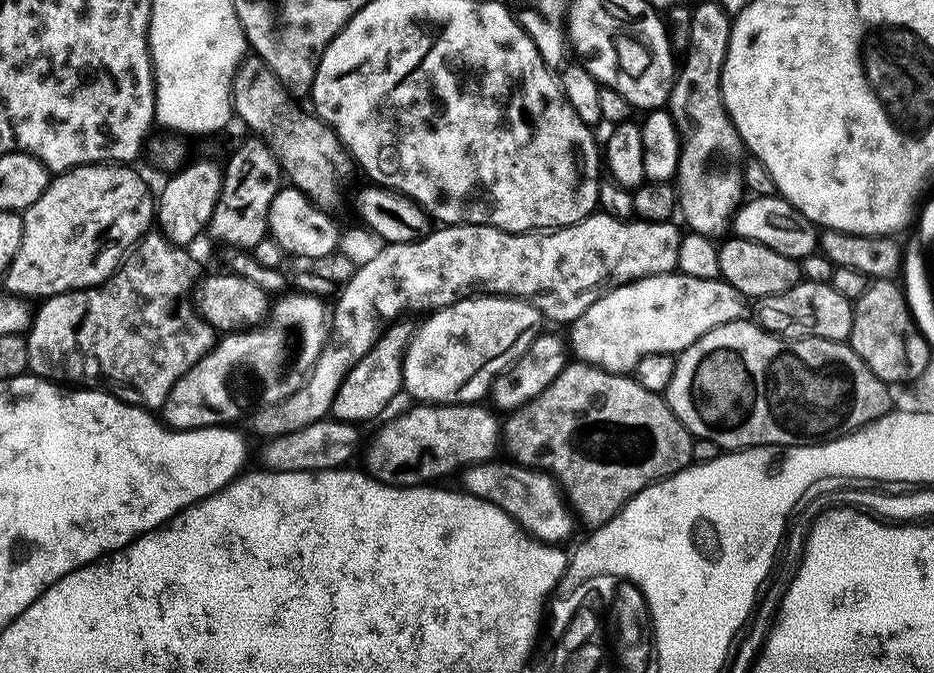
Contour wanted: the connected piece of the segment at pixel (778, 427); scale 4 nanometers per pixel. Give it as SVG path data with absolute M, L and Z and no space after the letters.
M747 318L731 320L722 326L714 326L702 338L698 338L689 348L679 353L674 370L674 378L670 378L670 386L666 393L666 399L672 412L680 421L686 425L693 437L701 436L716 440L721 450L735 450L738 448L757 448L763 444L774 444L777 446L791 446L794 444L810 444L831 440L837 436L846 436L857 428L880 420L886 413L893 411L893 389L884 383L862 358L852 349L851 343L842 340L823 340L817 336L802 336L799 338L785 338L777 336L774 332L768 332L761 328L759 323Z

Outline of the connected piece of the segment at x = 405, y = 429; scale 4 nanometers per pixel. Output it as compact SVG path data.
M420 402L412 407L416 408L408 408L393 420L386 421L364 448L363 471L380 483L408 486L413 482L436 482L447 472L455 473L461 466L491 460L497 455L502 428L498 420L496 424L487 407L480 408L484 406L479 403L429 402Z

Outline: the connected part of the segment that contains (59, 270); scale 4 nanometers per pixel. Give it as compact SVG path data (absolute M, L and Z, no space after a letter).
M115 162L84 164L55 175L37 202L32 203L22 214L23 240L18 254L4 274L5 289L26 298L47 298L58 292L100 284L118 269L128 252L149 231L155 211L155 197L153 194L151 196L145 180L132 166Z

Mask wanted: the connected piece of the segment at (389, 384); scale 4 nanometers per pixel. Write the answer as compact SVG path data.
M393 322L381 332L374 346L346 374L338 394L334 394L331 415L345 422L372 420L402 388L404 378L404 350L412 338L413 325L405 322Z

